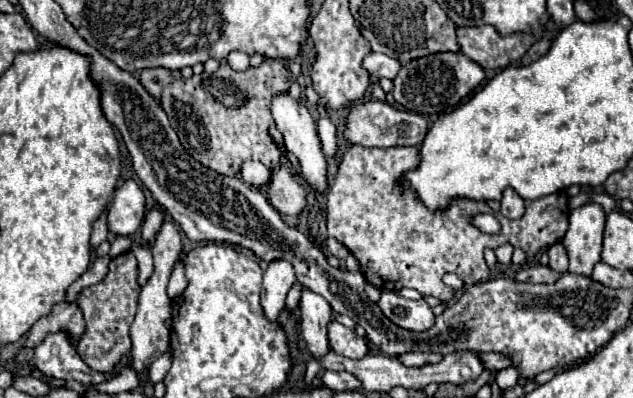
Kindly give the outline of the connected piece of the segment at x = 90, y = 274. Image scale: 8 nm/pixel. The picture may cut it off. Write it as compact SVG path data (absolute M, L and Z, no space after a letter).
M104 256L104 258L94 258L92 266L84 272L84 276L80 276L80 280L76 280L76 284L72 284L68 288L68 294L66 294L66 300L68 302L74 302L78 298L78 292L82 292L84 288L92 286L92 284L98 284L104 280L106 272L108 272L108 262L110 262L110 256Z

